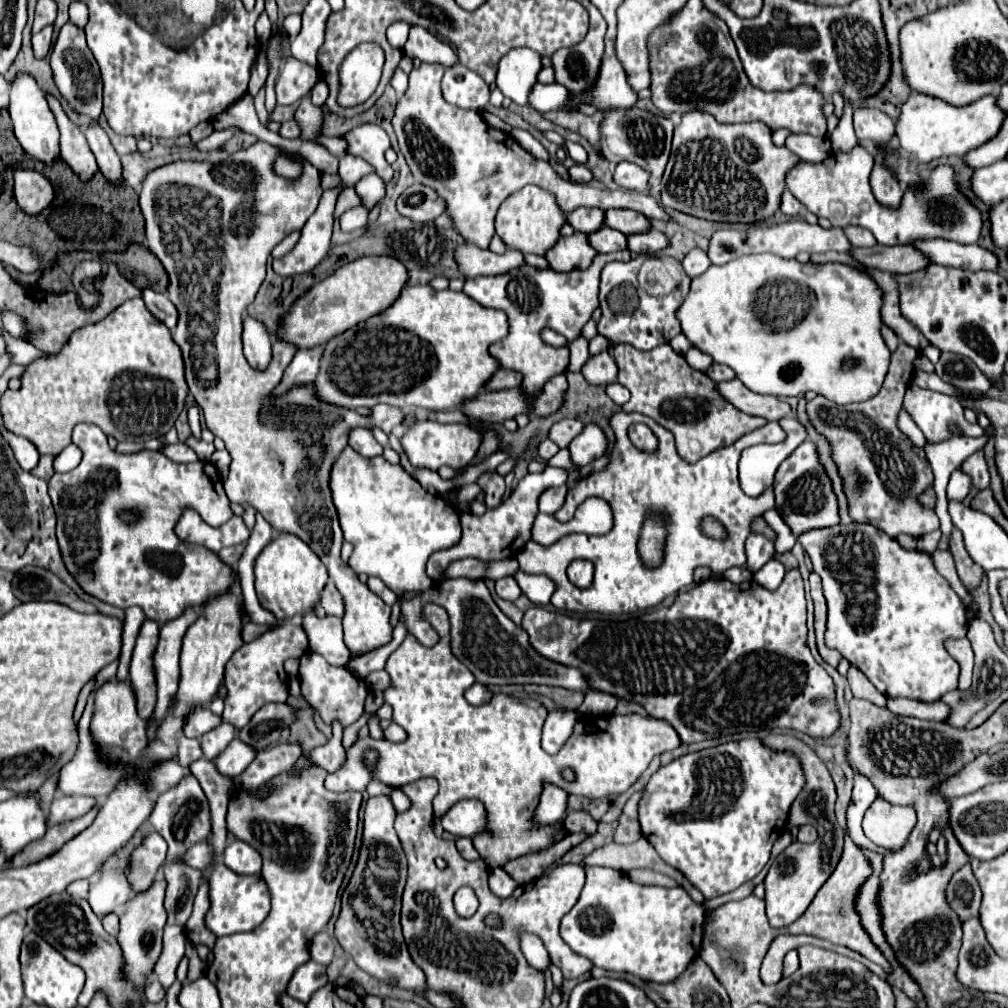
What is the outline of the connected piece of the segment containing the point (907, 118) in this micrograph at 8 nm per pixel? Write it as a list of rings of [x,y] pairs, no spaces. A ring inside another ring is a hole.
[[[914,93],[902,107],[896,123],[896,137],[900,141],[900,149],[914,153],[920,163],[928,163],[940,157],[966,155],[968,151],[988,143],[988,139],[996,137],[1004,119],[1006,111],[1000,111],[996,105],[996,95],[984,95],[984,99],[978,99],[976,103],[954,107],[942,99]]]

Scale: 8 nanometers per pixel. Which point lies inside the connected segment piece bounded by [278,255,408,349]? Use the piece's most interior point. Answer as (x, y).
(363, 288)

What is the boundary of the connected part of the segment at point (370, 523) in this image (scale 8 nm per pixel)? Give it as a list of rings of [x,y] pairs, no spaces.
[[[346,447],[336,459],[330,489],[344,539],[354,545],[348,559],[354,573],[382,579],[400,597],[408,591],[432,587],[432,579],[426,575],[428,557],[456,545],[462,535],[460,515],[454,505],[428,493],[400,465],[388,463],[384,457],[366,459],[352,447]]]

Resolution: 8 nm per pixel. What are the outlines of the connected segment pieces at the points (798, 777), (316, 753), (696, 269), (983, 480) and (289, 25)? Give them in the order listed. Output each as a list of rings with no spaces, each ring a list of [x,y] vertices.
[[[742,739],[712,749],[688,753],[660,767],[640,801],[640,825],[644,837],[654,845],[658,855],[672,867],[680,869],[694,887],[706,897],[718,897],[734,891],[754,879],[770,859],[770,849],[788,821],[790,805],[804,787],[804,769],[792,751],[774,751],[760,739]]]
[[[332,721],[332,739],[322,745],[316,747],[314,751],[310,751],[310,757],[316,765],[324,767],[328,773],[336,771],[342,763],[344,763],[344,747],[342,747],[342,723],[340,721]]]
[[[694,247],[694,249],[684,257],[682,265],[684,265],[684,269],[686,269],[686,273],[688,273],[690,277],[698,277],[698,275],[702,275],[712,263],[710,263],[708,253],[706,253],[704,249]]]
[[[976,451],[972,457],[968,457],[962,465],[962,471],[972,477],[972,485],[976,489],[986,489],[988,487],[990,475],[988,475],[988,465],[986,465],[986,459],[984,459],[984,451]]]
[[[288,15],[284,21],[284,27],[290,33],[290,39],[294,39],[302,29],[302,17],[300,15]]]

